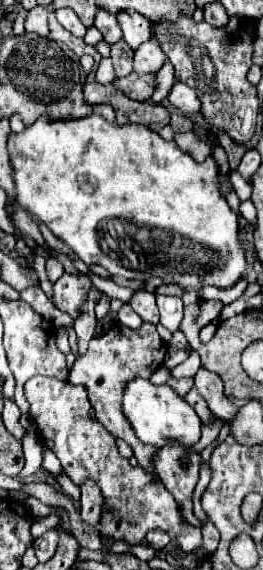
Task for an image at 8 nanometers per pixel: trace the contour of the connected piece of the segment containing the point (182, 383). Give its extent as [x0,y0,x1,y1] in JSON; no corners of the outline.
[167,379,193,397]

